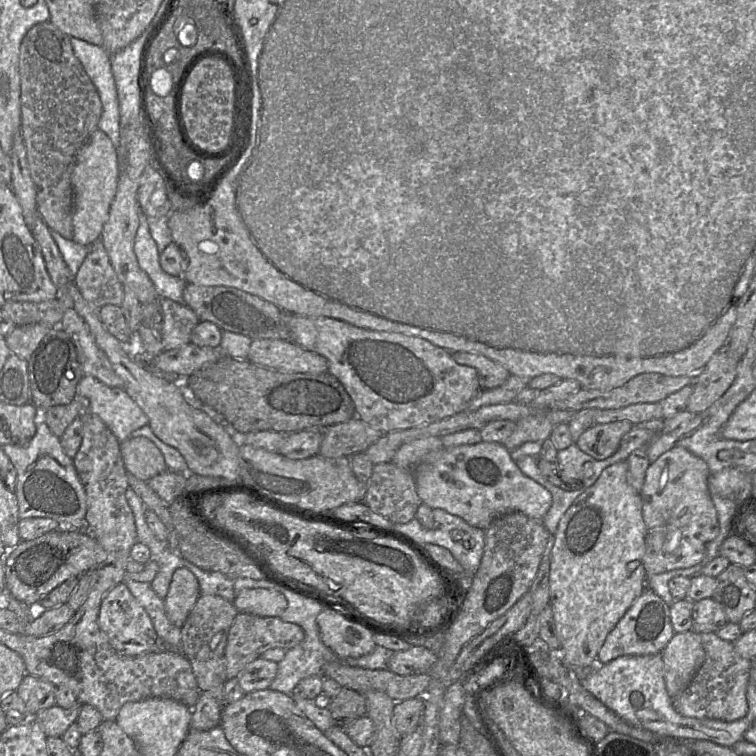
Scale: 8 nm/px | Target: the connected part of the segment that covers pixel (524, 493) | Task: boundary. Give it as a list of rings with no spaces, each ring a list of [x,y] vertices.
[[[482,441],[433,452],[419,463],[413,476],[424,505],[445,510],[483,530],[496,518],[510,512],[520,512],[543,522],[553,502],[551,493],[524,475],[511,458],[511,451],[499,443]]]

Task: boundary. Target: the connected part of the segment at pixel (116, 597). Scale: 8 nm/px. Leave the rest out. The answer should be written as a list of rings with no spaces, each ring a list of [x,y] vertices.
[[[124,583],[115,586],[104,597],[100,606],[98,623],[111,646],[123,655],[138,656],[161,648],[160,639],[149,615]]]

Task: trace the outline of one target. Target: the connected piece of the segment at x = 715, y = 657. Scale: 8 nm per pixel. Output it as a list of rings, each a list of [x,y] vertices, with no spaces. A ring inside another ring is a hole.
[[[714,632],[701,633],[705,659],[700,669],[684,692],[673,699],[675,710],[685,716],[698,719],[716,719],[732,722],[747,714],[747,686],[753,660],[741,657],[735,650],[734,642],[722,640]]]

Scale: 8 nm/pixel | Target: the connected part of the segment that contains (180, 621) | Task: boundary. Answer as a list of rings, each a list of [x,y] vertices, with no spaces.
[[[187,568],[176,569],[164,598],[169,621],[175,627],[182,628],[199,597],[200,588],[196,577]]]

